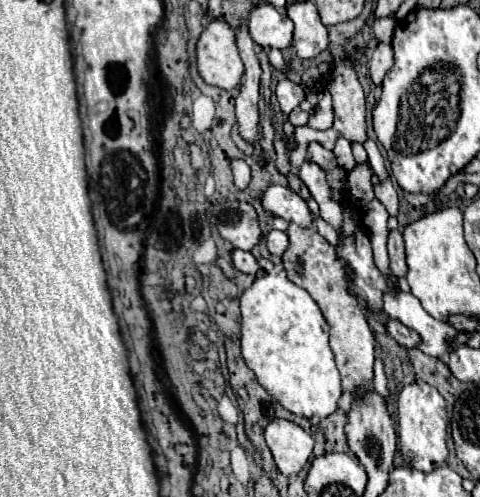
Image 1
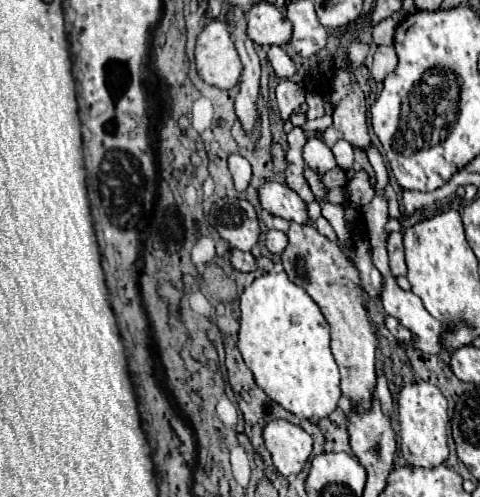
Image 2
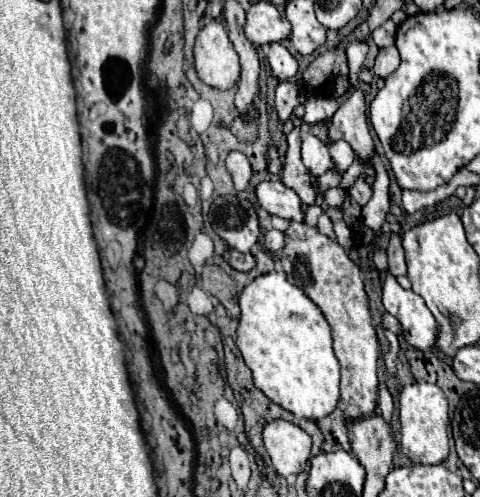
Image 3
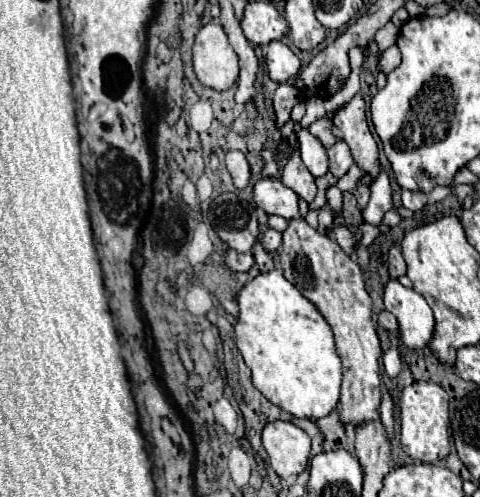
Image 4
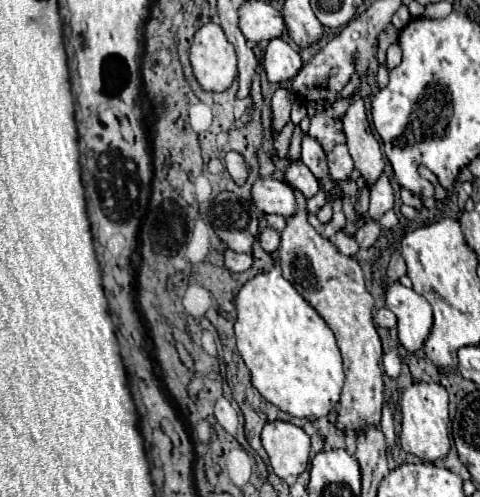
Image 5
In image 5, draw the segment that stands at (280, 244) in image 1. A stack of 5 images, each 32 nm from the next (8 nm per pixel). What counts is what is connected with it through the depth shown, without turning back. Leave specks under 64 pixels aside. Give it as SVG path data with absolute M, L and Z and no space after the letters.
M264 228L260 232L258 240L260 240L260 246L270 254L274 254L278 250L278 246L280 246L280 234L274 228Z

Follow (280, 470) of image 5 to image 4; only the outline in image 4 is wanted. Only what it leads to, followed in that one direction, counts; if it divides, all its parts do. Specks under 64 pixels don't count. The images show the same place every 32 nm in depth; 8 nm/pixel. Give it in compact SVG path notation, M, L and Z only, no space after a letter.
M268 422L262 432L262 444L270 456L270 466L280 478L300 474L308 464L310 436L292 422Z

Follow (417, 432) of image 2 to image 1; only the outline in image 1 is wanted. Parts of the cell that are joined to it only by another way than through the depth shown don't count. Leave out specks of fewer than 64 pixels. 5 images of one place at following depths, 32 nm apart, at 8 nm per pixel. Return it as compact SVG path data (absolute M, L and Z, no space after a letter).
M414 382L402 388L398 394L398 440L400 454L410 468L420 472L432 472L446 464L448 448L446 448L446 402L440 392L426 382Z

